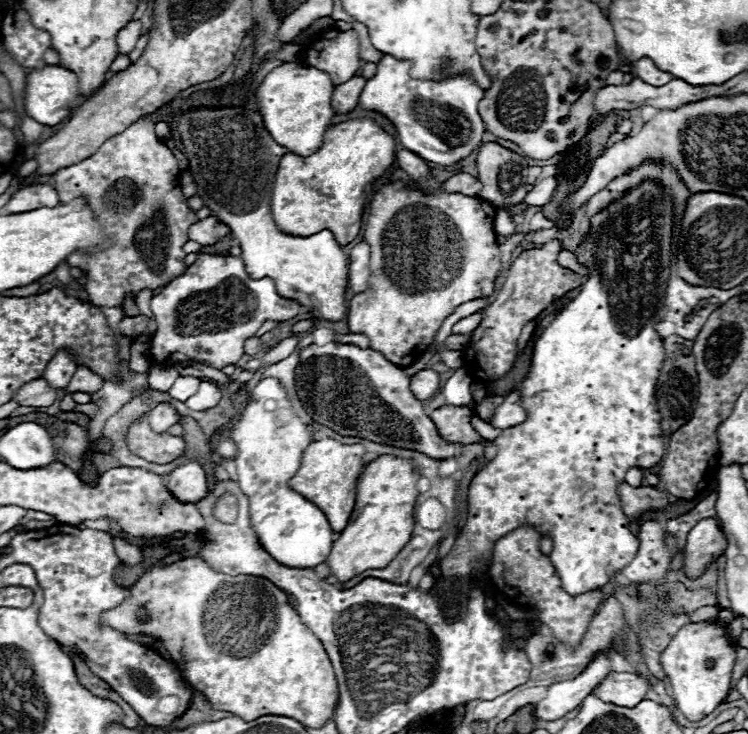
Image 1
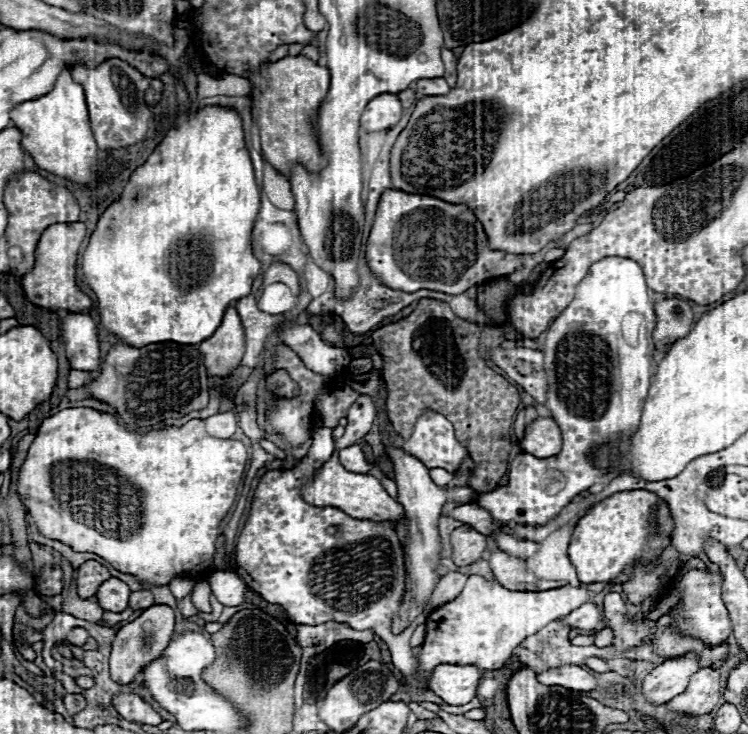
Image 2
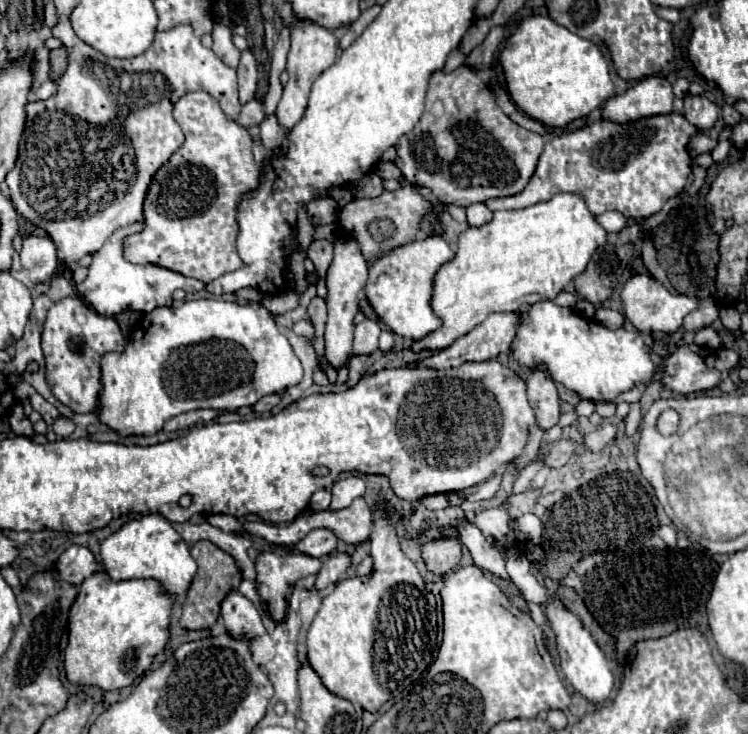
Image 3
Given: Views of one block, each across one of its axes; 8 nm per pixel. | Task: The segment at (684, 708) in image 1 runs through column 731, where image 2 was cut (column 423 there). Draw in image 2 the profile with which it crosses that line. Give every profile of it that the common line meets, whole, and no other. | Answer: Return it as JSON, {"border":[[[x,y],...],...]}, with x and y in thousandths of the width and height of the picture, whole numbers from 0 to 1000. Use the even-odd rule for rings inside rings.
{"border":[[[626,785],[626,793],[615,812],[610,812],[604,820],[596,820],[594,826],[575,834],[570,845],[570,869],[564,877],[564,886],[559,891],[559,926],[572,929],[578,921],[578,913],[586,905],[636,905],[642,913],[666,913],[674,907],[674,902],[684,894],[684,886],[706,866],[717,864],[730,850],[762,837],[775,823],[786,820],[789,804],[786,798],[751,798],[725,807],[693,807],[693,804],[676,804],[666,793],[652,793],[644,785]]]}

